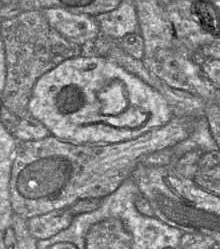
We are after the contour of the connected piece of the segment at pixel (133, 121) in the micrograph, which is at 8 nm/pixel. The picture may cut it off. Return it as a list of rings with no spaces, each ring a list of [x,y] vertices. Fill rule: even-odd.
[[[101,56],[67,59],[43,74],[33,87],[28,111],[52,136],[75,145],[129,141],[172,119],[168,102],[158,91],[116,62]]]

